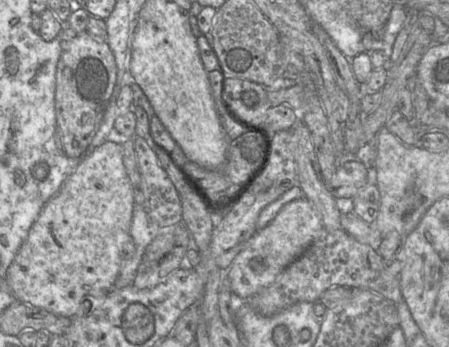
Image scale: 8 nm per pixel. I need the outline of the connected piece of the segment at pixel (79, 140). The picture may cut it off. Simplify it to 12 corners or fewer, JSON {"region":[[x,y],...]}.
{"region":[[81,32],[62,52],[55,114],[80,158],[116,79],[107,41]]}

